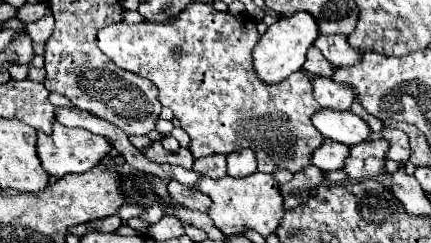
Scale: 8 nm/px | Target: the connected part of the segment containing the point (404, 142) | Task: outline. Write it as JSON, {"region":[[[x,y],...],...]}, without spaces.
{"region":[[[382,128],[382,138],[390,140],[390,152],[388,158],[390,160],[408,160],[410,156],[410,144],[408,144],[408,136],[402,130],[392,130],[392,128]]]}

